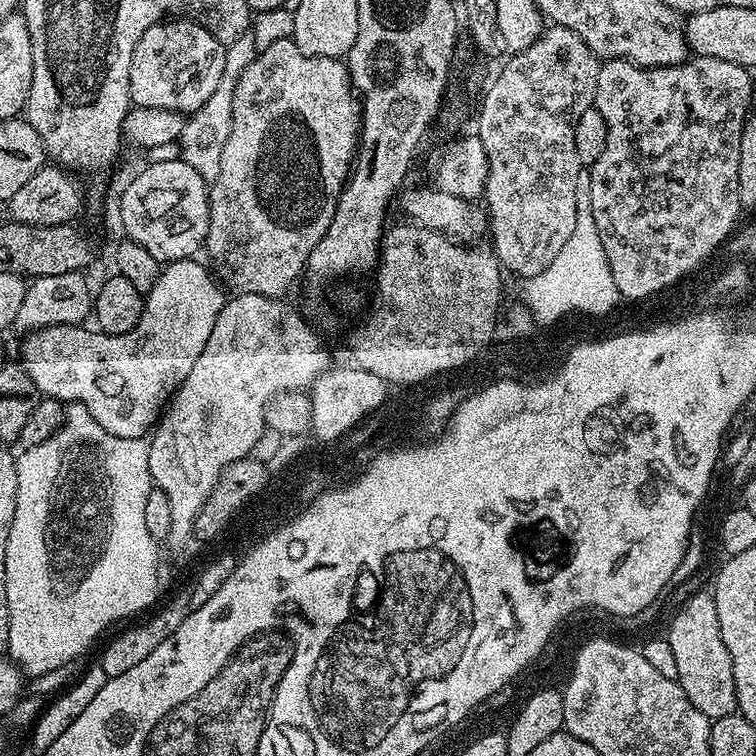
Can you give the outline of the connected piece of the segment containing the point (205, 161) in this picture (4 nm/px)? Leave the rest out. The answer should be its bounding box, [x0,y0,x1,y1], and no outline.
[178,30,258,184]

